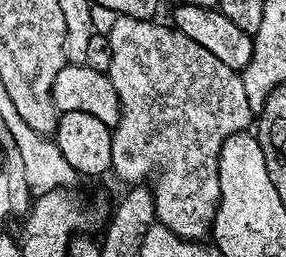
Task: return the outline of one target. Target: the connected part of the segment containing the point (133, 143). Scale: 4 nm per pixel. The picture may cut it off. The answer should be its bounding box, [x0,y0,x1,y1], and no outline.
[108,16,253,241]

